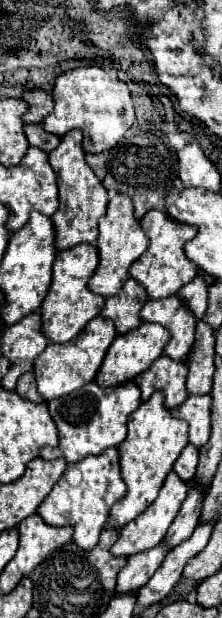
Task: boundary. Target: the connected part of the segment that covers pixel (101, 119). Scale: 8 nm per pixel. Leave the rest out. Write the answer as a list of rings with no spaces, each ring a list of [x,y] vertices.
[[[98,66],[76,68],[60,74],[56,78],[54,90],[54,110],[42,122],[44,130],[56,136],[64,136],[72,128],[80,128],[84,134],[84,152],[98,154],[114,148],[120,138],[134,124],[134,106],[128,86],[116,76],[114,70],[104,70]]]

